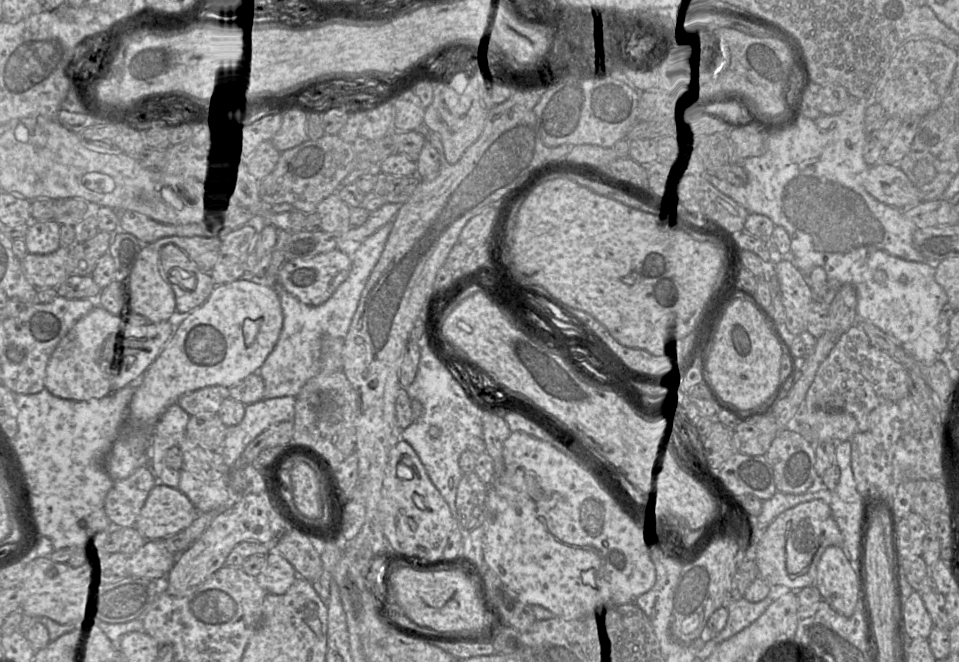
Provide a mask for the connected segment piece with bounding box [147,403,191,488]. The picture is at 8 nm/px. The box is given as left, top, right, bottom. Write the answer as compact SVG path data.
M174 403L164 412L151 432L148 466L158 483L178 488L181 470L174 470L166 463L166 454L170 448L180 447L186 437L186 428L191 416L178 404Z

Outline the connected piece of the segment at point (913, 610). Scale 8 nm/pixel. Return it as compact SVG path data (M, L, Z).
M913 591L903 601L903 629L905 639L928 638L934 624L920 595Z

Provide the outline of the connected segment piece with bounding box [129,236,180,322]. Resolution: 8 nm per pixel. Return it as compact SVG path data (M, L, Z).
M165 236L140 250L129 276L129 286L133 299L139 309L149 315L155 322L167 321L176 313L174 291L163 276L160 265L160 252L163 246L170 243L168 238L179 236Z

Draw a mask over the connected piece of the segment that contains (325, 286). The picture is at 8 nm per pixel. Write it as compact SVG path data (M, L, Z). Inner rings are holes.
M334 249L310 259L295 259L285 262L277 274L277 285L302 303L319 306L326 302L346 280L351 267L351 258L340 250Z

